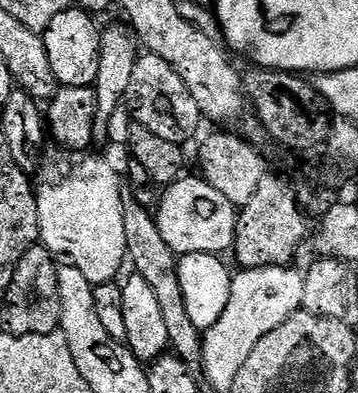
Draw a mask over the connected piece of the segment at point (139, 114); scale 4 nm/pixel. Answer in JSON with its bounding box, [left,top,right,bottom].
[125,54,203,144]

